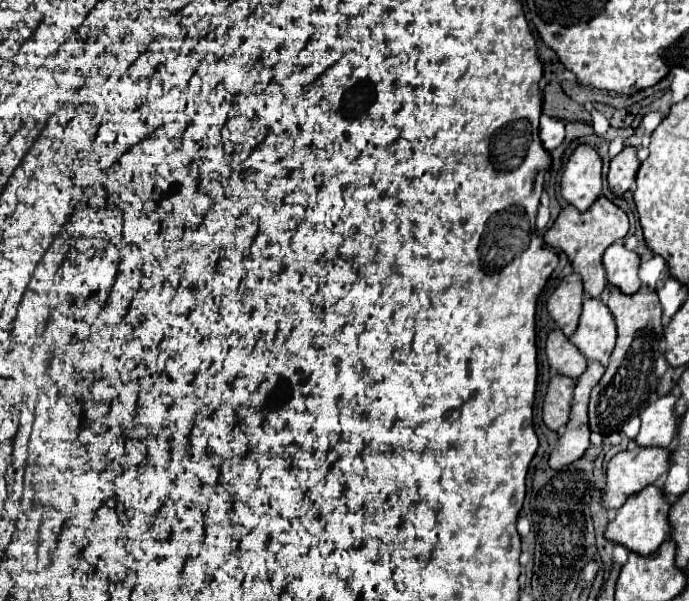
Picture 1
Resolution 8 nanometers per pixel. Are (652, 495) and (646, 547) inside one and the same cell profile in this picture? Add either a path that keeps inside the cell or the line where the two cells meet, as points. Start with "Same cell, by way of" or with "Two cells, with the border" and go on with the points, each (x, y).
Same cell, by way of (653, 523)

